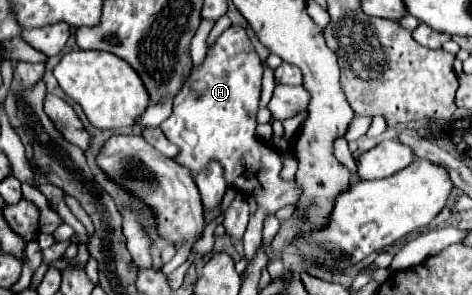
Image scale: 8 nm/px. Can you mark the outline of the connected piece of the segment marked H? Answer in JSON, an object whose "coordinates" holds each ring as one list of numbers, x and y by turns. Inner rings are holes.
{"coordinates":[[229,27,217,43,209,49,203,65,191,71,191,77,183,83,179,97,173,101,173,113,159,127,165,137,175,143,181,153,177,161,187,165,193,175,197,175,209,159,219,159,225,169,225,179,235,189,257,197,257,213,249,219,243,245,247,267,255,259,255,253,261,245,261,229,263,219,267,215,275,215,277,209,285,205,293,205,299,199,299,187,295,181,283,181,279,177,281,157,279,153,257,139,255,133,255,115,259,109,261,97,261,77,263,63,247,37,243,27]]}

